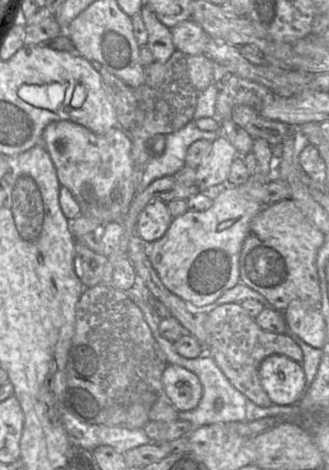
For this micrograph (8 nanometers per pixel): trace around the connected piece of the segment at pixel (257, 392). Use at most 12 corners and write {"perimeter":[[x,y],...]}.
{"perimeter":[[239,303],[210,311],[205,355],[258,406],[266,357],[303,363],[291,336],[262,329]]}

